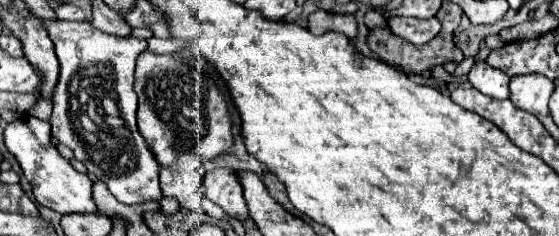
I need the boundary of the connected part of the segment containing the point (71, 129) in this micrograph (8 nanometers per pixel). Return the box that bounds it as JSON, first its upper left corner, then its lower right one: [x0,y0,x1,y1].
[41,21,161,205]

